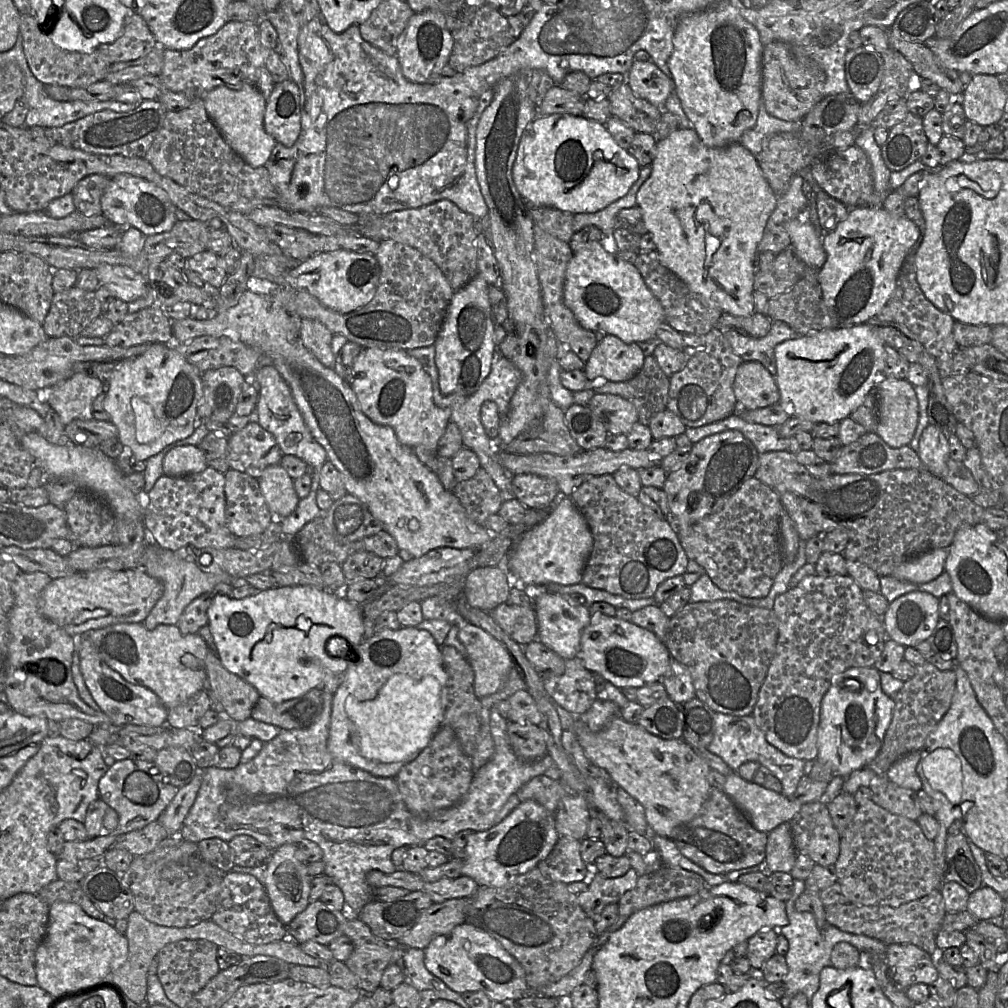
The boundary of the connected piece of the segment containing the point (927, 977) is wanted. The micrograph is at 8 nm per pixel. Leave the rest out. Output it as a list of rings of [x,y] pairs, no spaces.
[[[890,944],[885,961],[891,980],[901,989],[915,984],[930,985],[938,977],[933,957],[912,944]]]

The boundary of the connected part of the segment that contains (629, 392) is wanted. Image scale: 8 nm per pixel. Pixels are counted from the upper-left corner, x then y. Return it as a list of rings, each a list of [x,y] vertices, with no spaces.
[[[653,354],[645,357],[642,369],[628,381],[613,382],[598,377],[591,382],[595,394],[615,394],[630,401],[637,409],[638,422],[642,424],[648,425],[653,416],[667,409],[670,377],[661,370]]]

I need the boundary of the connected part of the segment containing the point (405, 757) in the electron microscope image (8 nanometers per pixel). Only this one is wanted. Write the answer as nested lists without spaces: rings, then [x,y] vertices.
[[[400,627],[397,630],[382,630],[370,639],[363,641],[355,648],[349,657],[350,663],[344,674],[344,681],[333,694],[330,714],[329,736],[327,748],[337,760],[364,770],[376,777],[394,778],[400,769],[414,760],[417,755],[430,743],[433,736],[443,726],[444,712],[448,698],[448,674],[433,636],[426,630],[416,627]]]

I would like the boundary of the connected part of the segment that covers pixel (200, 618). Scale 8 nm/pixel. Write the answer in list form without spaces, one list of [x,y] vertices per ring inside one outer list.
[[[219,583],[212,590],[195,598],[184,610],[177,626],[184,634],[198,633],[201,627],[208,625],[207,611],[218,596],[231,596],[234,587]]]

